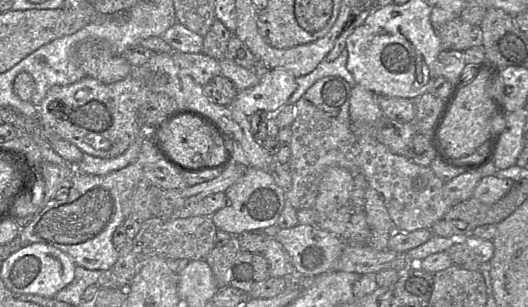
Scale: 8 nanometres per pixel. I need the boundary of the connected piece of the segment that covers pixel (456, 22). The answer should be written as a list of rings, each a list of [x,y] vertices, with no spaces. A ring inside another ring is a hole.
[[[460,17],[440,26],[437,35],[442,43],[442,50],[463,51],[482,45],[479,26],[471,25]]]

